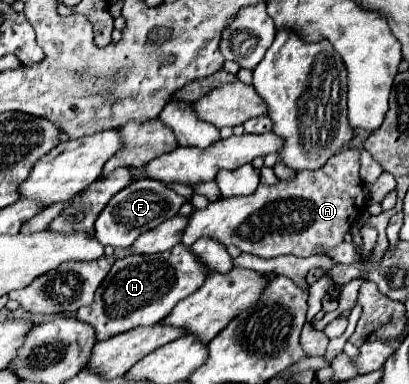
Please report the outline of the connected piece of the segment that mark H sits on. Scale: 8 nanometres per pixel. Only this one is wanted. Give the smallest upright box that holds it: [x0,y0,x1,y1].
[76,244,208,340]

